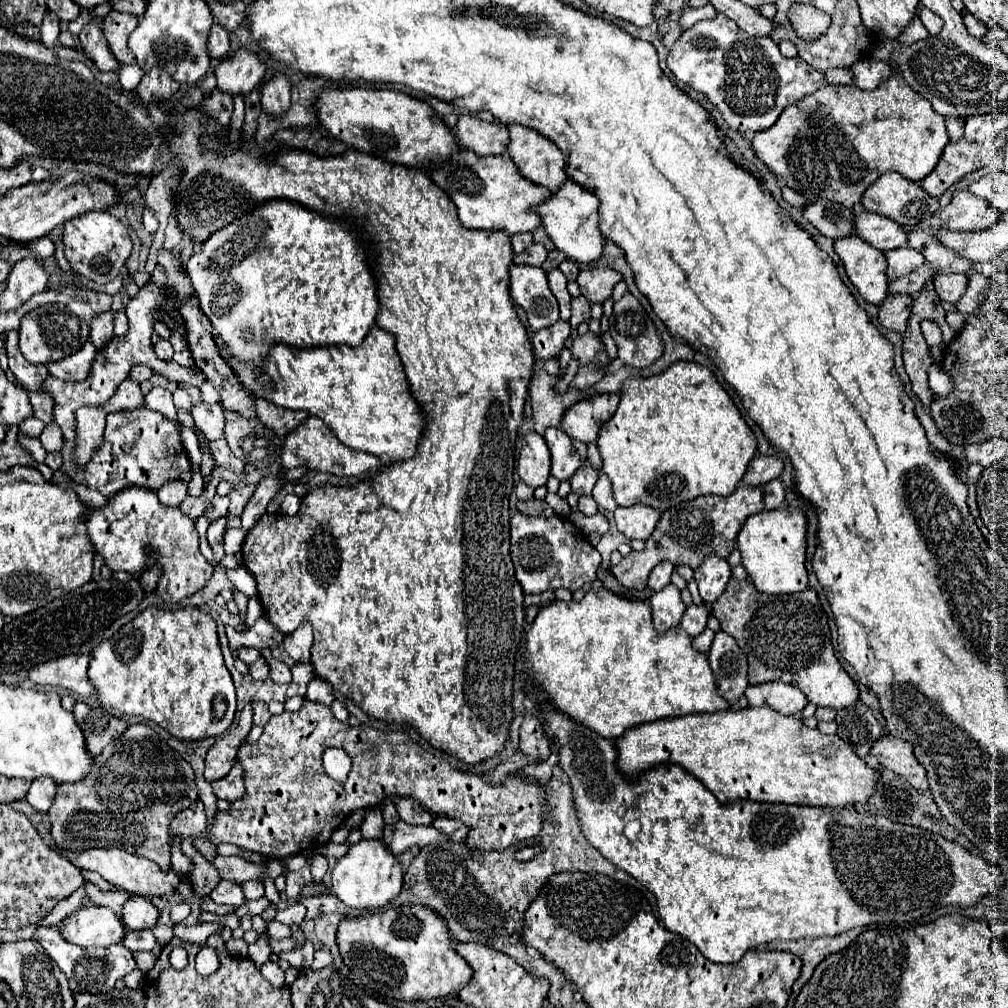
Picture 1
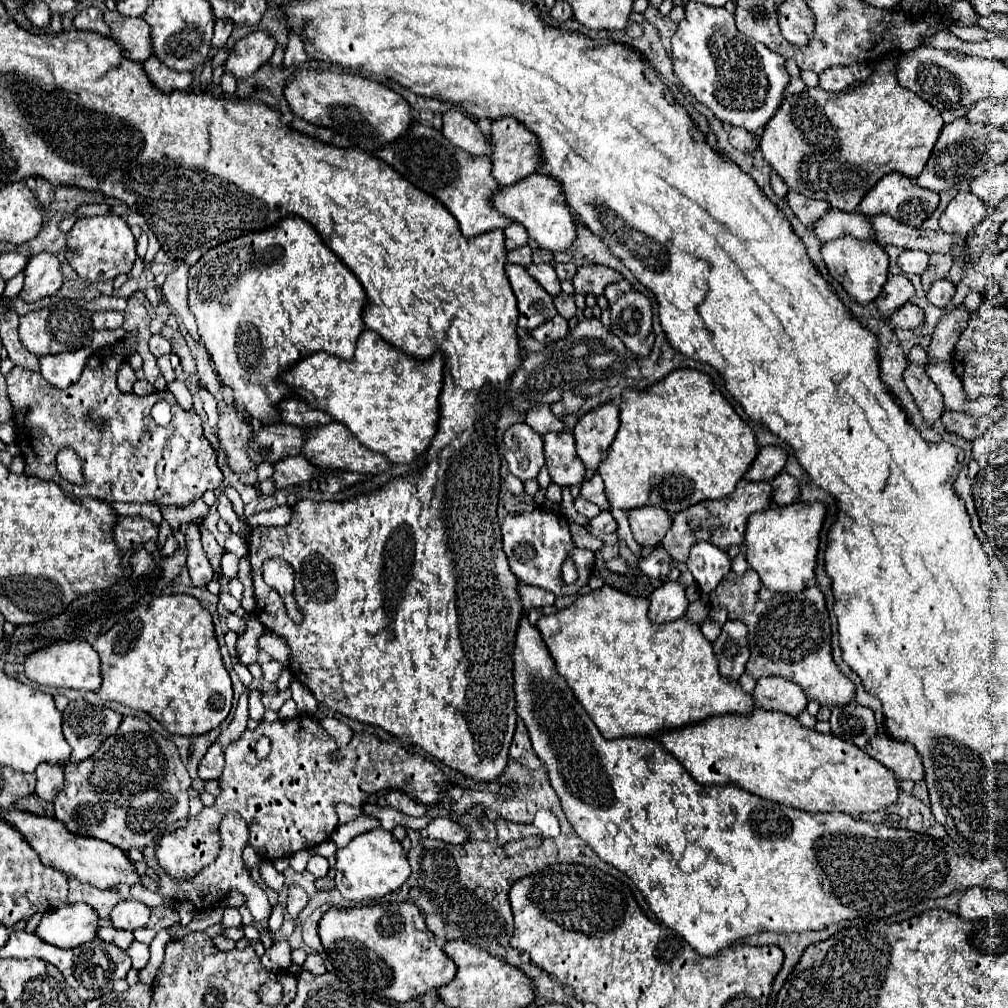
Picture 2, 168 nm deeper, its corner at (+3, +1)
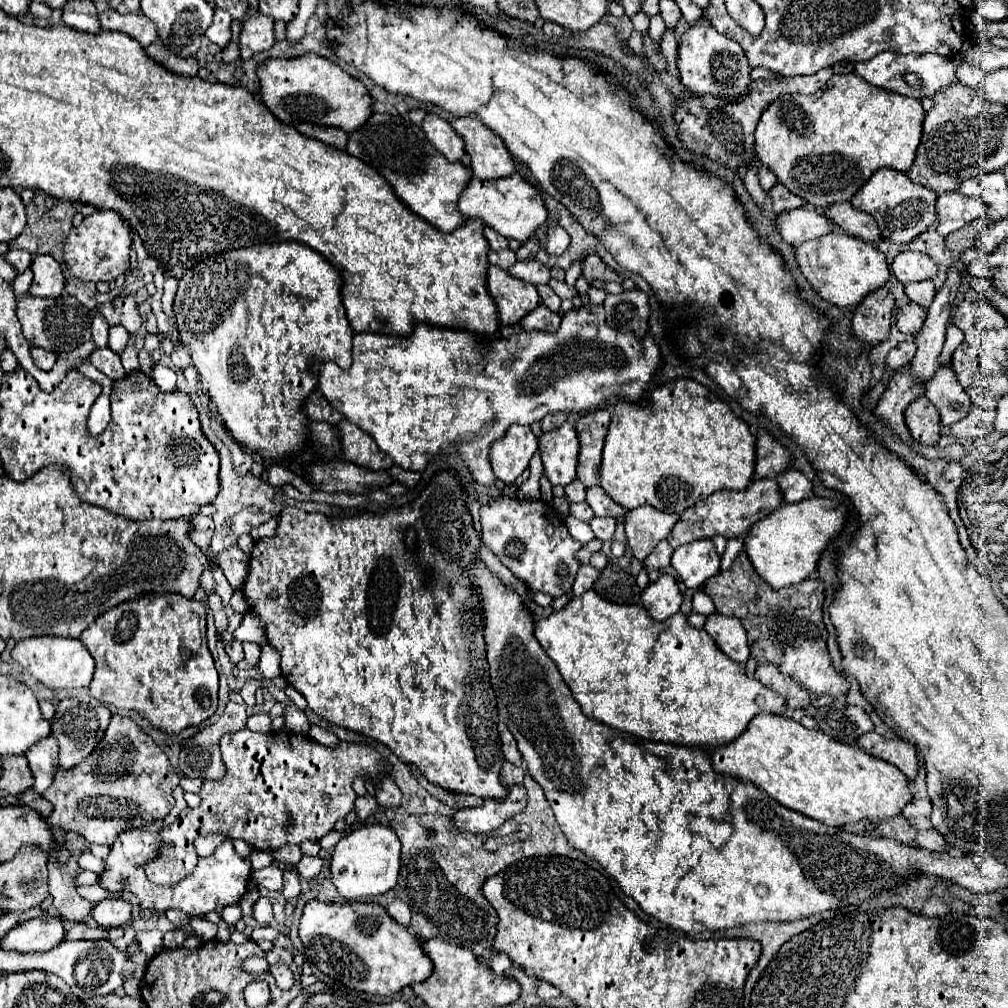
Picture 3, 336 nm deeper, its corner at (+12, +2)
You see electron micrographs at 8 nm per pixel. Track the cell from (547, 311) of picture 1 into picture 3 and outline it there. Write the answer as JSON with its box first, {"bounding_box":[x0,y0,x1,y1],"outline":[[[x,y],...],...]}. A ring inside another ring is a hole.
{"bounding_box":[489,265,541,325],"outline":[[[489,265],[489,293],[497,301],[499,319],[503,325],[517,325],[527,313],[541,305],[537,287],[511,277],[507,271]]]}

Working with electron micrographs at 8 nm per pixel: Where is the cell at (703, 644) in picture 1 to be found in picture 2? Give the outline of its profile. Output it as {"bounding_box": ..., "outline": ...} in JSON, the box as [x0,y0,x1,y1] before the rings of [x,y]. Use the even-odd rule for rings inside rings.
{"bounding_box":[702,616,722,642],"outline":[[[706,616],[706,620],[702,622],[702,634],[704,634],[710,642],[714,642],[714,640],[720,636],[720,630],[722,630],[722,624],[718,624],[718,622],[714,622],[710,616]]]}

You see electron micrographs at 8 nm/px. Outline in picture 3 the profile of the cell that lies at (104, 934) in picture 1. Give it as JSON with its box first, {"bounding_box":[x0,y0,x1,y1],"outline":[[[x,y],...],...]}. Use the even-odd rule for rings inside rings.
{"bounding_box":[3,915,65,953],"outline":[[[43,915],[37,919],[23,921],[21,925],[13,927],[3,939],[3,949],[13,949],[21,953],[33,951],[49,951],[57,947],[65,939],[65,921],[59,915]]]}

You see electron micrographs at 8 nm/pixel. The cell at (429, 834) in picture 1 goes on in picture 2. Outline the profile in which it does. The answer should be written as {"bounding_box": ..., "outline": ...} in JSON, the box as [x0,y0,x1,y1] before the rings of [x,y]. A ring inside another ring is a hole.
{"bounding_box":[420,818,470,844],"outline":[[[450,818],[432,820],[424,830],[420,830],[420,834],[442,840],[442,842],[450,842],[450,844],[462,844],[470,836],[466,828],[462,828],[456,820],[450,820]]]}

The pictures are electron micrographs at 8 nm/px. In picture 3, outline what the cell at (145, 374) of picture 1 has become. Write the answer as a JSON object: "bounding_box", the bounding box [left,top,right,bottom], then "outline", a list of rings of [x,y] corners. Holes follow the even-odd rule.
{"bounding_box":[109,327,129,353],"outline":[[[111,327],[109,329],[109,347],[115,351],[115,353],[123,353],[125,349],[125,345],[127,345],[127,341],[129,341],[129,333],[123,329],[123,327]]]}

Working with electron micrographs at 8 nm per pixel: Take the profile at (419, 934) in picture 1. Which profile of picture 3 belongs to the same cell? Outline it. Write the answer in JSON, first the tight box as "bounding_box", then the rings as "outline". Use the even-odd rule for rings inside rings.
{"bounding_box":[299,899,433,997],"outline":[[[313,899],[303,909],[299,937],[309,963],[321,973],[371,995],[389,997],[433,975],[433,961],[417,937],[409,927],[399,925],[379,903],[321,903]]]}

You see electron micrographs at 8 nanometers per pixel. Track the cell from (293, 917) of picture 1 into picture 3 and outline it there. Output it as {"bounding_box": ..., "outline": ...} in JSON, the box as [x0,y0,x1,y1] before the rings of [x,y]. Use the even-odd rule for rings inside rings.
{"bounding_box":[281,871,301,901],"outline":[[[285,871],[283,879],[285,879],[285,885],[283,885],[283,891],[281,891],[281,893],[283,893],[283,897],[285,897],[287,901],[291,901],[291,899],[299,897],[299,893],[301,893],[299,875],[297,875],[295,871]]]}

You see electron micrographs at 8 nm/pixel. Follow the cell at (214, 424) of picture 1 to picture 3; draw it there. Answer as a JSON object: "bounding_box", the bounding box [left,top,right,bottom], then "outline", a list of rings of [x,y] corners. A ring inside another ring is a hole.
{"bounding_box":[153,363,177,393],"outline":[[[157,363],[155,367],[153,367],[153,381],[159,385],[159,389],[165,393],[169,393],[169,391],[175,391],[177,389],[177,385],[175,385],[175,381],[177,381],[177,375],[175,375],[175,371],[173,369],[169,369],[169,367],[165,367],[165,365],[161,365],[161,363]]]}

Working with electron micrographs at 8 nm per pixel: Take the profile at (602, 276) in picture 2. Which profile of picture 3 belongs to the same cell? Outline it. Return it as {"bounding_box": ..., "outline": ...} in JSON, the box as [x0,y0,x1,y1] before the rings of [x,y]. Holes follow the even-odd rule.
{"bounding_box":[581,255,617,283],"outline":[[[589,255],[583,265],[581,265],[581,275],[587,279],[587,283],[593,281],[617,281],[617,273],[611,271],[609,267],[605,267],[605,263],[597,257],[597,255]]]}

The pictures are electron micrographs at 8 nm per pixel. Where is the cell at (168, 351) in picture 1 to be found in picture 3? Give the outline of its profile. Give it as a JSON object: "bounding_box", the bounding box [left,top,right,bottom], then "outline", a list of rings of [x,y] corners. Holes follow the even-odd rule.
{"bounding_box":[145,333,161,363],"outline":[[[147,333],[147,337],[145,337],[145,351],[151,355],[151,361],[153,361],[153,363],[159,361],[161,349],[159,349],[159,339],[157,339],[157,335]]]}

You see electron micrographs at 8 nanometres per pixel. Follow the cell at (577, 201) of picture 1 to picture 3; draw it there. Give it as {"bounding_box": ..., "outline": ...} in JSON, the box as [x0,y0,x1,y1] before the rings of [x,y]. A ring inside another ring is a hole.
{"bounding_box":[459,173,549,243],"outline":[[[519,173],[503,179],[493,181],[481,181],[471,179],[467,189],[459,197],[459,211],[467,217],[481,219],[485,225],[493,227],[507,239],[517,239],[519,243],[529,241],[529,237],[535,235],[537,227],[543,225],[549,219],[549,211],[545,211],[543,197],[539,191]]]}

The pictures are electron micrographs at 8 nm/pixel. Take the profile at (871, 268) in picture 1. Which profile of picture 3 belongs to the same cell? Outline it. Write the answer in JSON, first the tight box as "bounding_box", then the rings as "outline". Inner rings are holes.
{"bounding_box":[795,229,889,307],"outline":[[[833,229],[829,235],[805,241],[803,245],[797,247],[795,255],[803,275],[813,285],[813,289],[823,299],[839,307],[859,305],[871,291],[883,287],[889,281],[889,267],[885,253],[871,243],[841,233],[839,229]]]}

